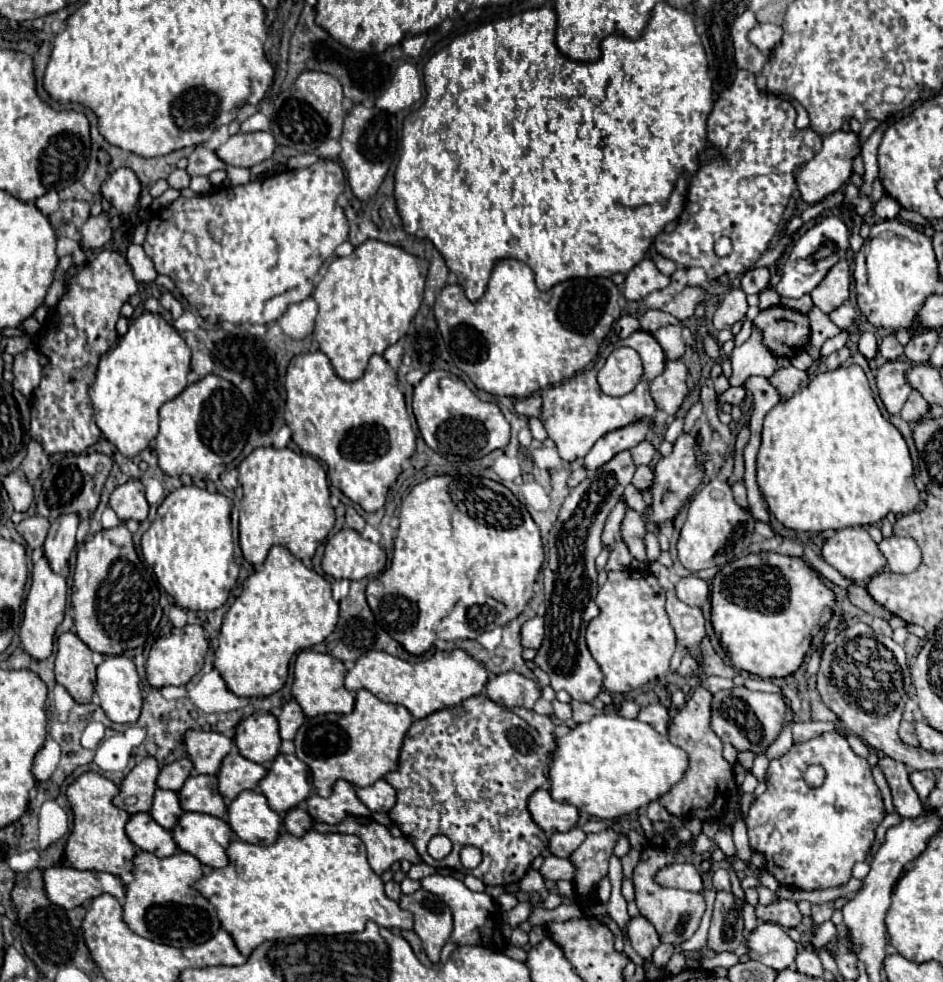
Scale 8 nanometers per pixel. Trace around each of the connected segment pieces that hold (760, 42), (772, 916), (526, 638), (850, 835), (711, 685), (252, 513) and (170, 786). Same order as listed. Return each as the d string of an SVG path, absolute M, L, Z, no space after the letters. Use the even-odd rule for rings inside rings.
M756 24L750 32L748 32L748 40L760 50L760 52L768 52L776 46L776 42L780 42L782 38L782 28L776 24Z
M777 899L770 906L756 906L756 916L764 922L774 922L784 928L794 928L800 924L802 914L798 912L798 906L788 900Z
M534 616L532 620L522 624L522 632L520 632L520 644L524 648L534 648L538 650L544 638L544 620L540 616Z
M826 732L804 744L794 744L788 754L770 762L766 792L756 796L756 802L750 806L746 826L750 848L766 856L766 870L782 886L798 890L824 890L842 886L850 880L852 866L866 858L874 842L874 830L882 822L884 814L882 794L872 778L866 758L856 756L842 734ZM812 764L820 764L826 770L826 780L818 788L804 782L804 772Z
M708 676L708 678L702 680L702 686L704 686L708 692L716 694L716 692L720 692L720 690L734 688L734 682L728 680L728 678L720 678L720 676Z
M256 448L246 456L238 466L238 486L234 490L234 499L240 500L239 545L244 558L250 564L262 564L268 550L276 544L286 546L296 558L312 558L318 544L326 540L328 532L335 524L335 509L328 502L331 497L327 473L322 464L308 454L296 454L290 448Z
M180 758L176 762L170 762L170 764L160 768L156 784L158 784L158 788L178 792L182 788L182 784L186 782L186 778L190 776L190 770L192 770L190 758Z

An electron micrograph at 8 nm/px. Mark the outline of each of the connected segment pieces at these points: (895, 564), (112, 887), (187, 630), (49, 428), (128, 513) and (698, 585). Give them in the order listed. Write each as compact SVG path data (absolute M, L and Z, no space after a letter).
M890 536L890 538L884 538L878 546L888 560L888 570L892 572L898 572L898 574L914 572L914 568L918 568L918 564L922 562L922 554L914 538Z
M52 866L52 868L46 868L44 870L44 890L46 890L46 896L52 904L60 906L60 908L76 908L76 906L82 906L86 904L88 900L92 900L94 896L100 896L100 894L110 894L118 900L122 900L124 896L124 884L120 882L118 876L114 874L108 874L108 872L96 872L96 870L76 870L76 868L70 868L70 866Z
M186 624L184 628L172 628L168 636L160 636L146 660L148 684L154 688L162 686L184 686L196 676L204 666L204 656L208 650L208 640L204 636L204 628L200 624Z
M102 250L96 254L94 262L84 264L70 280L70 290L66 290L52 310L52 326L48 330L46 324L38 338L38 350L48 356L50 364L42 368L42 382L32 392L30 400L30 436L42 444L46 454L80 454L102 438L92 416L88 388L94 382L100 356L118 342L116 322L120 318L120 308L136 290L138 282L126 258L120 252Z
M128 480L126 484L118 486L110 496L110 508L116 516L126 520L142 522L148 518L148 502L144 498L144 486L140 480Z
M686 576L676 584L676 598L688 606L702 606L708 600L708 584L702 578Z

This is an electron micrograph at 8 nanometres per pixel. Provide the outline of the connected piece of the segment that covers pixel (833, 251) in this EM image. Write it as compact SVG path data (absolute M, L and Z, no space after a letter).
M830 216L820 224L816 224L814 228L810 228L800 240L794 242L792 252L782 270L782 280L776 286L776 292L784 298L802 298L804 294L810 294L824 280L828 270L846 256L850 248L848 236L850 230L838 216Z

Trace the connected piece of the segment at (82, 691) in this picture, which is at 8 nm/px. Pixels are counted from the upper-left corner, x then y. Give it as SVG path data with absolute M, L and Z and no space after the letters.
M74 632L60 634L56 646L56 682L62 684L76 702L86 704L94 694L94 680L96 680L96 666L92 662L92 650Z

